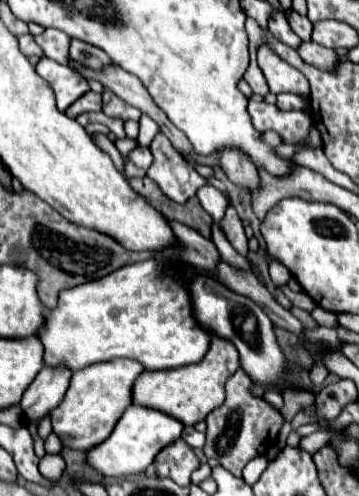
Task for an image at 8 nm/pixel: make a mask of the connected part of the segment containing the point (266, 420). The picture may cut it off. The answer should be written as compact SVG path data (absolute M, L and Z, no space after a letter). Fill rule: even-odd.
M239 369L225 385L227 399L221 407L211 411L205 419L207 423L207 441L203 453L207 459L217 459L229 473L241 477L243 467L257 455L263 455L269 447L275 445L279 429L283 425L283 415L267 403L263 397L249 391L251 381L243 369Z

